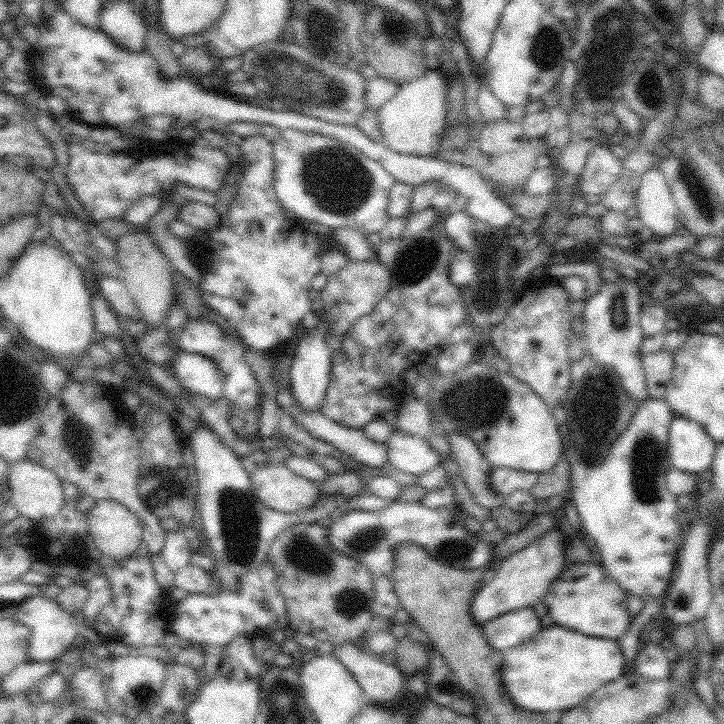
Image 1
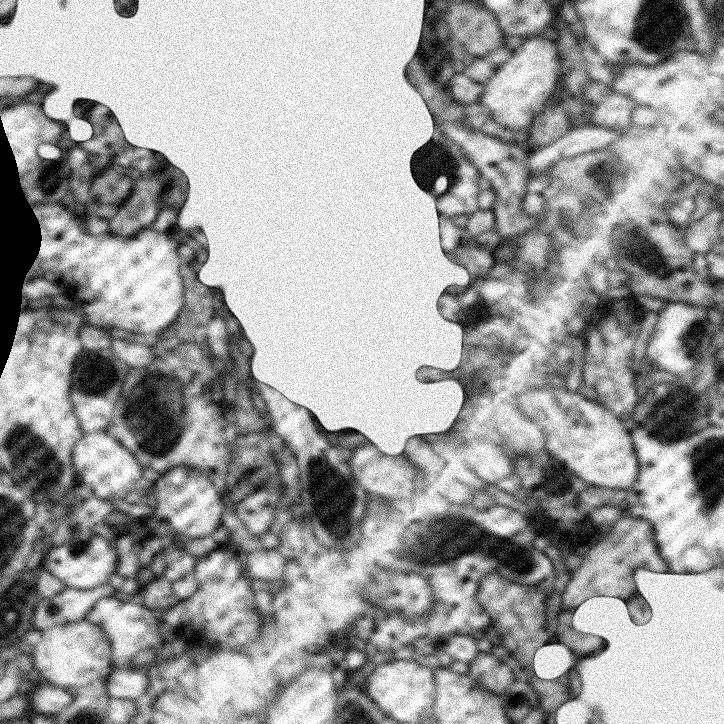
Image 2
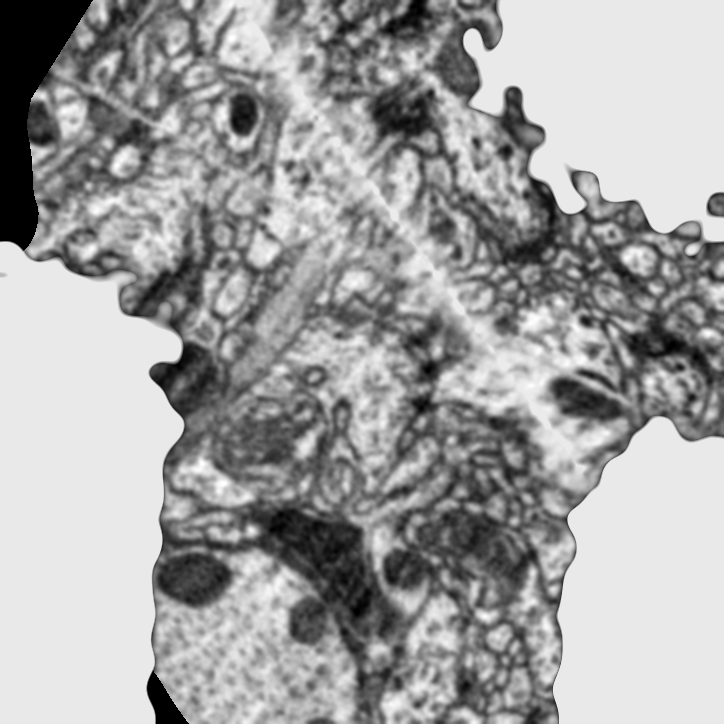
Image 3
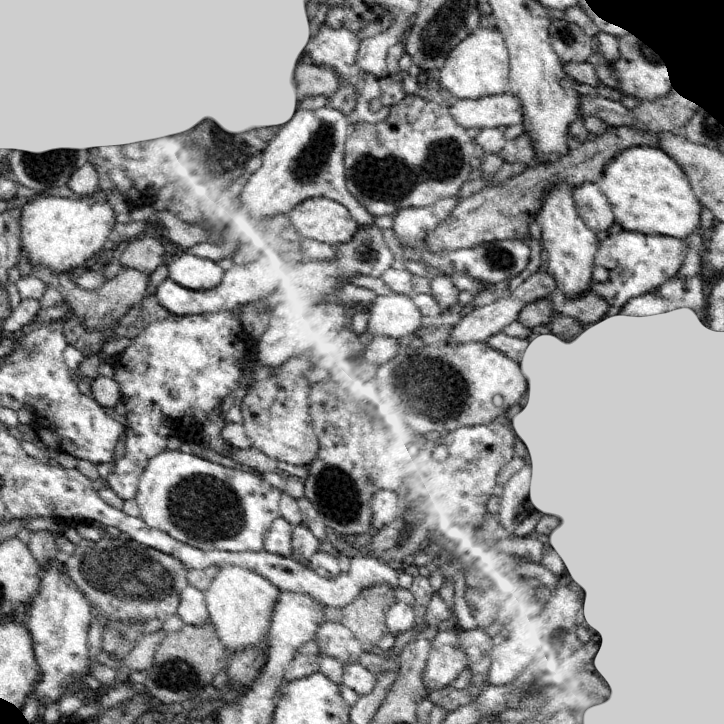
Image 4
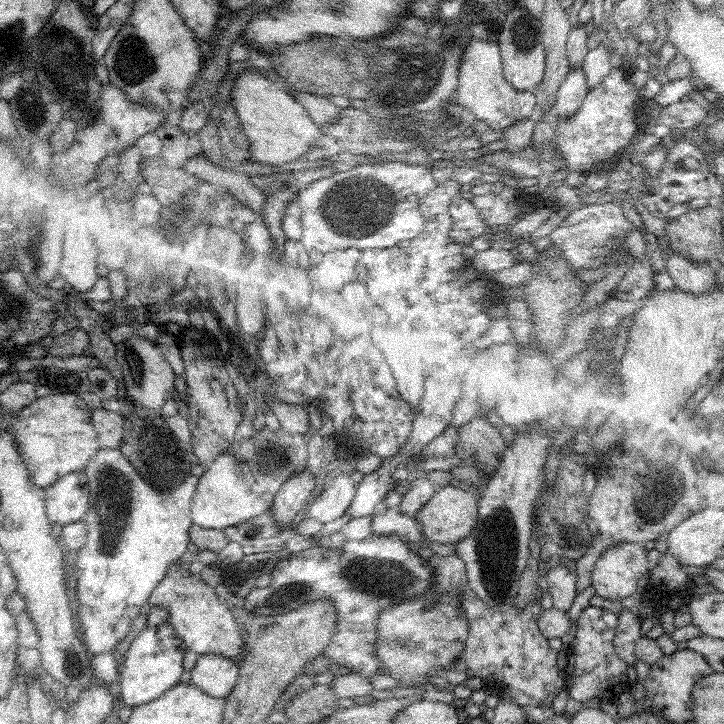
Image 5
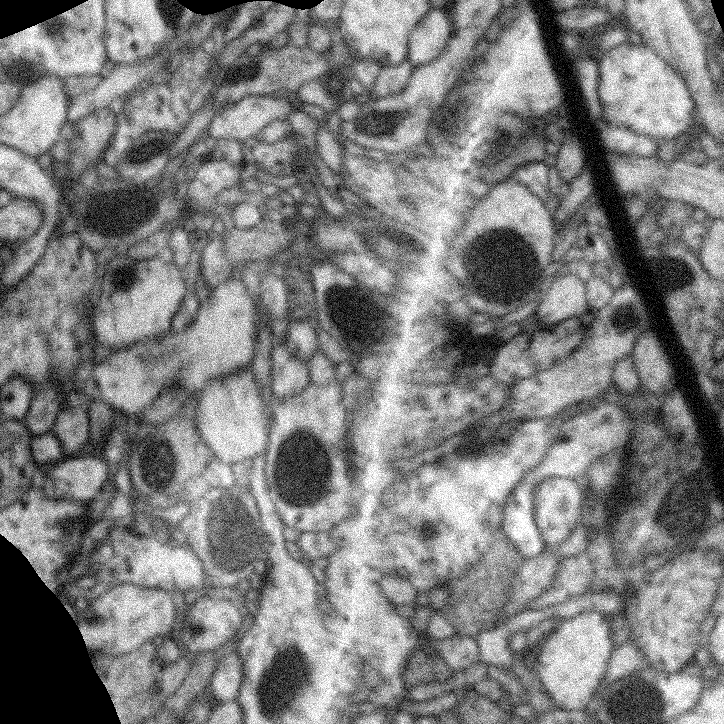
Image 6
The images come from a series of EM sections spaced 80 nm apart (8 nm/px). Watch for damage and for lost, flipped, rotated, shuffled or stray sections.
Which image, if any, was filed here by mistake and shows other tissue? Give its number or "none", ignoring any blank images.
3

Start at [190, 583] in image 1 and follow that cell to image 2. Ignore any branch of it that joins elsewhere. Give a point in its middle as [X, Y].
[267, 565]

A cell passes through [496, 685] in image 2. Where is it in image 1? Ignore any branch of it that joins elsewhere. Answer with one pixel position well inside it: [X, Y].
[410, 657]

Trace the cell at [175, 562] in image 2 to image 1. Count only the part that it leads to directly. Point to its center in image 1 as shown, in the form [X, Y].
[98, 589]

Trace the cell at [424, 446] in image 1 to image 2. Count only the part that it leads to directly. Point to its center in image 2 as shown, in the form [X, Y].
[486, 461]

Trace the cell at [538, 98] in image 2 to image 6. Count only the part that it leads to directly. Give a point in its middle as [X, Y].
[235, 426]

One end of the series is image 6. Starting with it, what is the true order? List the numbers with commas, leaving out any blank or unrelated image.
6, 4, 1, 5, 2

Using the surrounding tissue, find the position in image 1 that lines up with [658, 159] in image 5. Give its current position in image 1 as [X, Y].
[29, 117]

